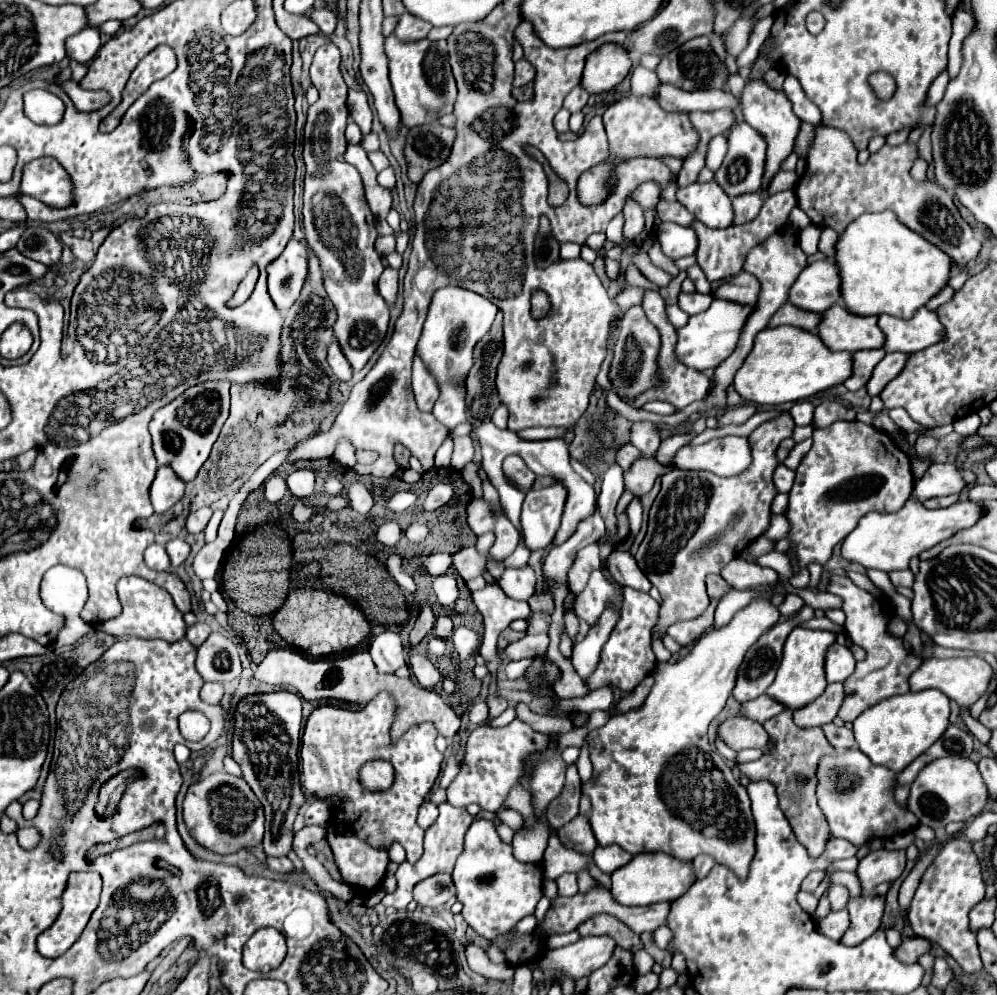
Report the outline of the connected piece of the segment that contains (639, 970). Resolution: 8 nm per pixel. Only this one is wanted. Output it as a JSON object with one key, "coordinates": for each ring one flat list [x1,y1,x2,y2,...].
{"coordinates":[[644,949,633,954,633,966,635,973,640,976,652,970,654,964,653,958,645,952]]}

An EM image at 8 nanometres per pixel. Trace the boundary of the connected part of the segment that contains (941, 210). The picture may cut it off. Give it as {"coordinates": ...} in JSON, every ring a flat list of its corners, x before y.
{"coordinates":[[821,126,815,130,815,142,807,158,807,172,795,188,799,200,797,206,807,212,813,224,817,212,817,226,831,226,839,234,847,228,847,224,865,212,893,210,903,224,941,248,953,260,953,264,965,266,969,260,979,256,981,244,971,226,961,218,951,194,937,184,917,184,911,178,909,170,917,158,917,144,905,142,895,148,883,146,879,152,871,154,865,164,859,164,855,158,855,146,847,132]]}

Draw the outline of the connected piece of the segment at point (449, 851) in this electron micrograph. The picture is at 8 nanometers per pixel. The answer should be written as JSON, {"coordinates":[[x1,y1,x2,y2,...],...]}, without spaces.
{"coordinates":[[447,800,441,802,439,806,439,816,435,820,435,824,431,824,427,830,425,830,425,852,423,856,419,858,417,864,409,864,409,862,403,862,399,866,399,870,395,872,397,876,397,890,393,892,393,896,387,896,381,900,383,906,391,906,391,908,405,908,413,896,411,896,411,888,419,882,419,880,425,880,427,876,433,876,433,874,439,874,439,872,451,872,453,866,455,866,455,860,459,856,459,852,463,850,463,836,473,820,473,816,465,810,465,808,457,808,453,804,449,804]]}

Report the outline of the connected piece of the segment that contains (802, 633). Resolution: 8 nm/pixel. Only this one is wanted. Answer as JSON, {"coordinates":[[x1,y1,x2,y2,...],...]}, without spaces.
{"coordinates":[[803,626,793,628,783,646,783,660,781,660,781,666,777,668,777,678,767,688,767,694,791,710,797,710,797,708,809,704,811,700,815,700,817,696,821,696,827,686,825,654,827,654,829,646,835,644,835,640,837,640,837,636,833,632,809,630]]}

